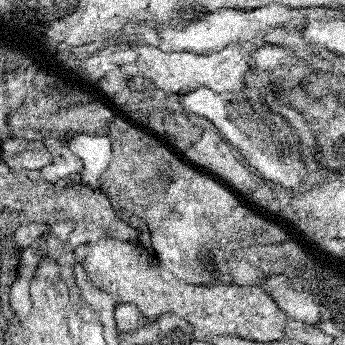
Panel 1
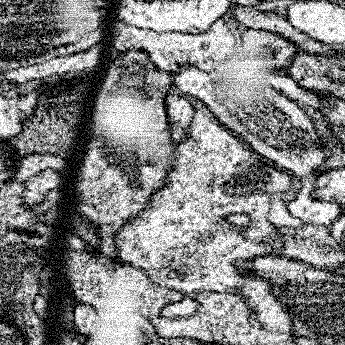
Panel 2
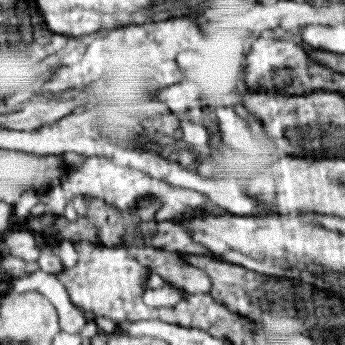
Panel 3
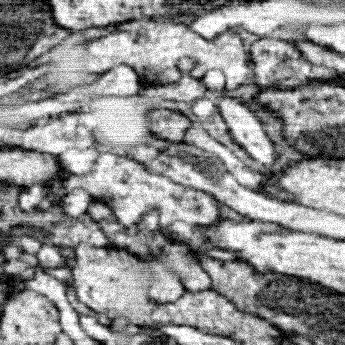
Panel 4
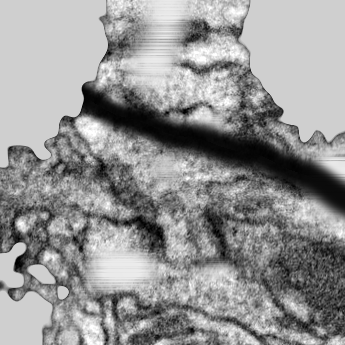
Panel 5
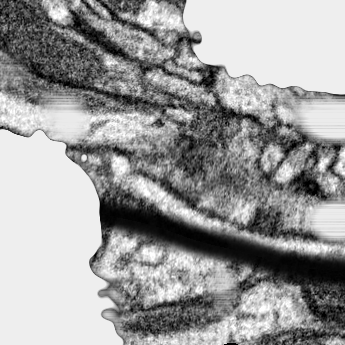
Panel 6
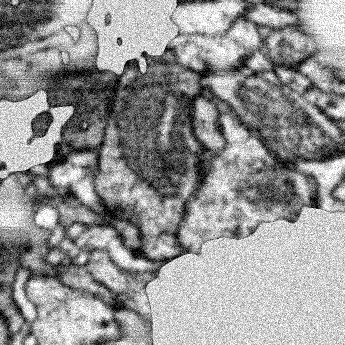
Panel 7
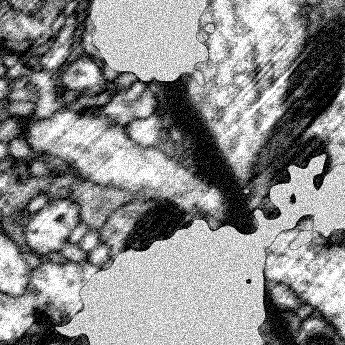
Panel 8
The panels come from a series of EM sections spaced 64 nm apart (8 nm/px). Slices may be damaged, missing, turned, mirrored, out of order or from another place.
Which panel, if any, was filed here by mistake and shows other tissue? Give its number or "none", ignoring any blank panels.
8

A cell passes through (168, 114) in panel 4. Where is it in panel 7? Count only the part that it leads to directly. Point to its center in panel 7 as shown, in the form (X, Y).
(205, 116)

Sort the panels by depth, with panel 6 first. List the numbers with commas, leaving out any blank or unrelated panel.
6, 3, 4, 5, 1, 2, 7

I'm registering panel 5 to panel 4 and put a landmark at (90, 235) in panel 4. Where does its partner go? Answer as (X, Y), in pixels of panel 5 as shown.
(100, 205)

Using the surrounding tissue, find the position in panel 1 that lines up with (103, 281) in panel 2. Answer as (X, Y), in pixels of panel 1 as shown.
(147, 279)

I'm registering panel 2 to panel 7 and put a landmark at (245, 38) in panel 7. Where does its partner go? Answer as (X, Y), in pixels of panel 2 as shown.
(221, 34)

